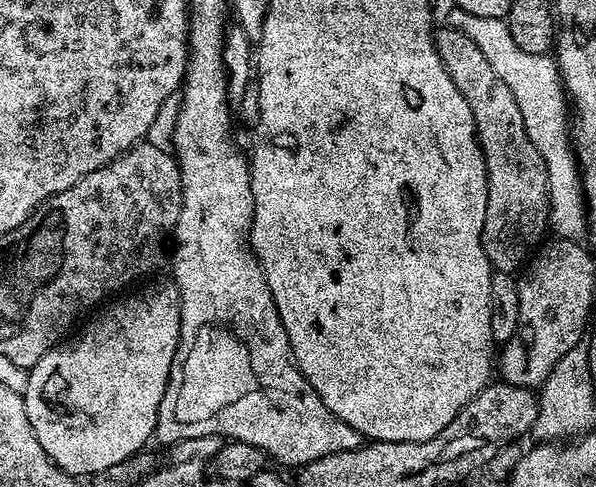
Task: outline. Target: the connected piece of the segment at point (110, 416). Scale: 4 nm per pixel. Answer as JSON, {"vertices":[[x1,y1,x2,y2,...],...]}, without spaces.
{"vertices":[[165,280,165,282,159,283,158,286,144,286,145,285,142,285,140,288,137,288,142,288,142,290,135,291,130,298,118,297,116,300,113,300,118,300,118,302,110,301,108,304,102,305,100,309,96,311,96,314,98,313,97,318,91,319,90,322,86,324,85,331,83,331,78,338,70,337,68,340,62,341,60,344,54,346,53,349,48,350,29,370,27,388,23,395,27,419,30,420,34,435,38,438,39,444,42,445,44,452,51,461,59,467,77,469,83,466,91,466,90,468,100,468,119,464,121,460,127,460,127,458,133,454,144,451,146,447,149,446,149,438,151,442,151,439,154,437,157,428,159,404,163,400,163,392,169,383,171,364,175,360,175,352,179,344,181,301,179,300,179,292,172,281]]}

